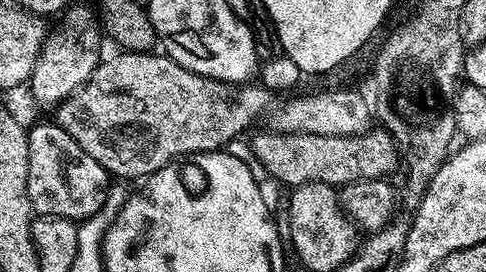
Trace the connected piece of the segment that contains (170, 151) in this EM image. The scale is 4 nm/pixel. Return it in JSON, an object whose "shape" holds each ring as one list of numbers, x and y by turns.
{"shape":[[117,52,114,58,98,61,95,72,85,85,58,107,56,125,62,126,87,152,99,160,114,179,144,180,167,165,176,163,184,154,217,152,244,130,252,131,261,117,274,109,274,91,260,84,220,82,183,68,164,52]]}

